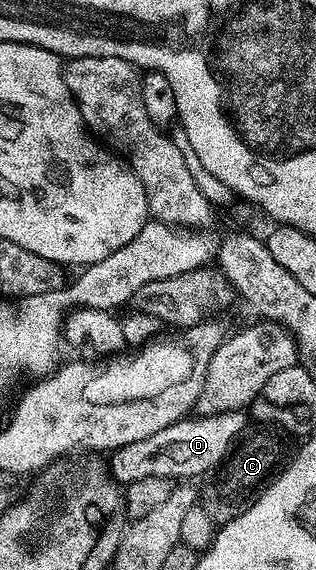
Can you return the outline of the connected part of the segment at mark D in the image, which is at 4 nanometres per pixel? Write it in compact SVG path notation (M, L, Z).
M245 411L217 412L214 416L194 414L178 420L149 438L140 438L140 442L128 442L128 446L114 449L108 456L109 475L122 486L144 478L164 478L171 482L186 482L194 478L190 476L201 478L218 465L230 444L246 429L246 415Z

